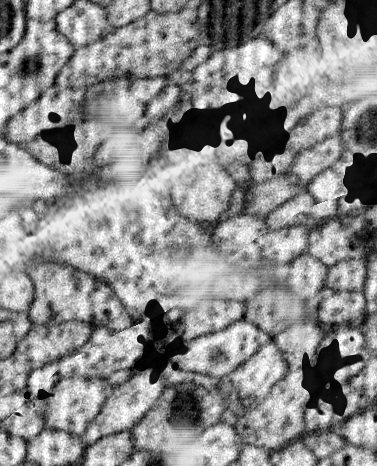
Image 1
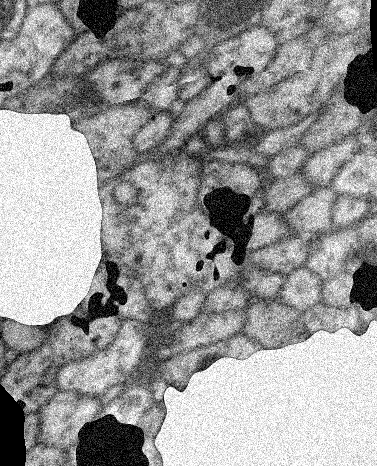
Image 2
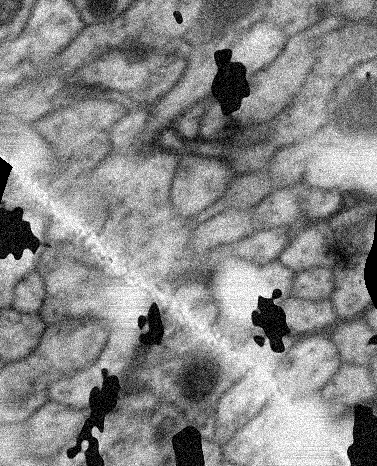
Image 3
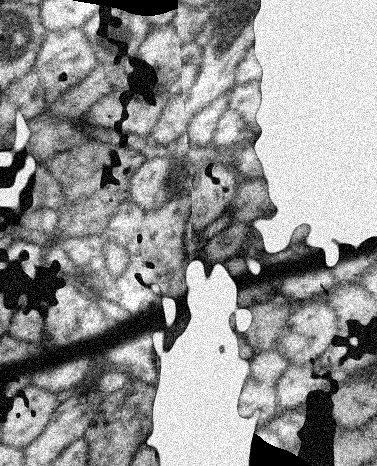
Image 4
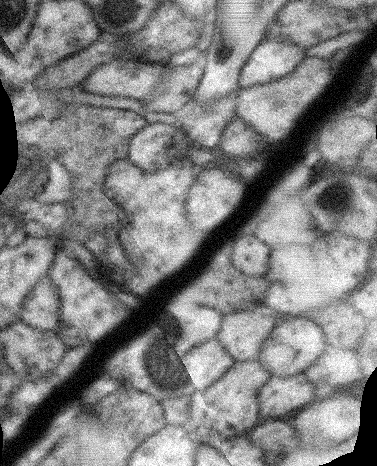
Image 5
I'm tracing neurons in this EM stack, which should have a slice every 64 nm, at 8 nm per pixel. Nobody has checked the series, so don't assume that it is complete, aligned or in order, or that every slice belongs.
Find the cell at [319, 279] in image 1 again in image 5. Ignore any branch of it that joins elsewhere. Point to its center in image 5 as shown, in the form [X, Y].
[250, 255]

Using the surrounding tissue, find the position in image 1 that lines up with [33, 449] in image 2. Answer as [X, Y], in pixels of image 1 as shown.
[36, 435]

